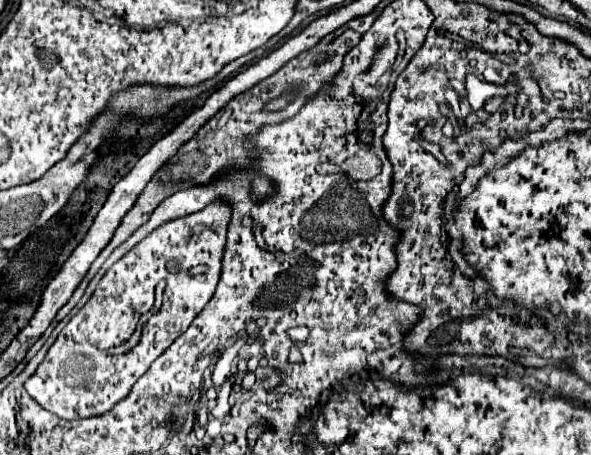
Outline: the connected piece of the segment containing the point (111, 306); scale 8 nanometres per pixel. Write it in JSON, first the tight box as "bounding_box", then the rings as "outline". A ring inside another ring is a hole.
{"bounding_box":[25,201,229,419],"outline":[[[215,201],[201,213],[193,213],[189,217],[181,217],[177,221],[169,221],[161,227],[157,227],[151,235],[147,235],[139,245],[135,245],[121,261],[117,261],[99,281],[95,293],[91,299],[77,311],[75,317],[65,325],[65,329],[57,335],[55,343],[49,347],[43,363],[37,367],[37,371],[25,381],[27,393],[47,411],[59,415],[61,419],[85,419],[95,417],[111,411],[121,399],[125,399],[131,391],[131,387],[137,383],[137,379],[149,369],[149,365],[181,335],[187,331],[191,321],[201,313],[201,309],[207,305],[207,301],[213,297],[219,273],[221,273],[221,253],[225,249],[225,233],[229,223],[229,205],[223,201]],[[171,257],[179,257],[179,273],[169,273],[165,269],[165,263]],[[159,283],[165,283],[163,287],[163,305],[161,309],[145,323],[143,327],[143,339],[137,347],[133,347],[129,353],[113,355],[113,347],[125,343],[141,315],[149,313],[155,303],[155,289]]]}

